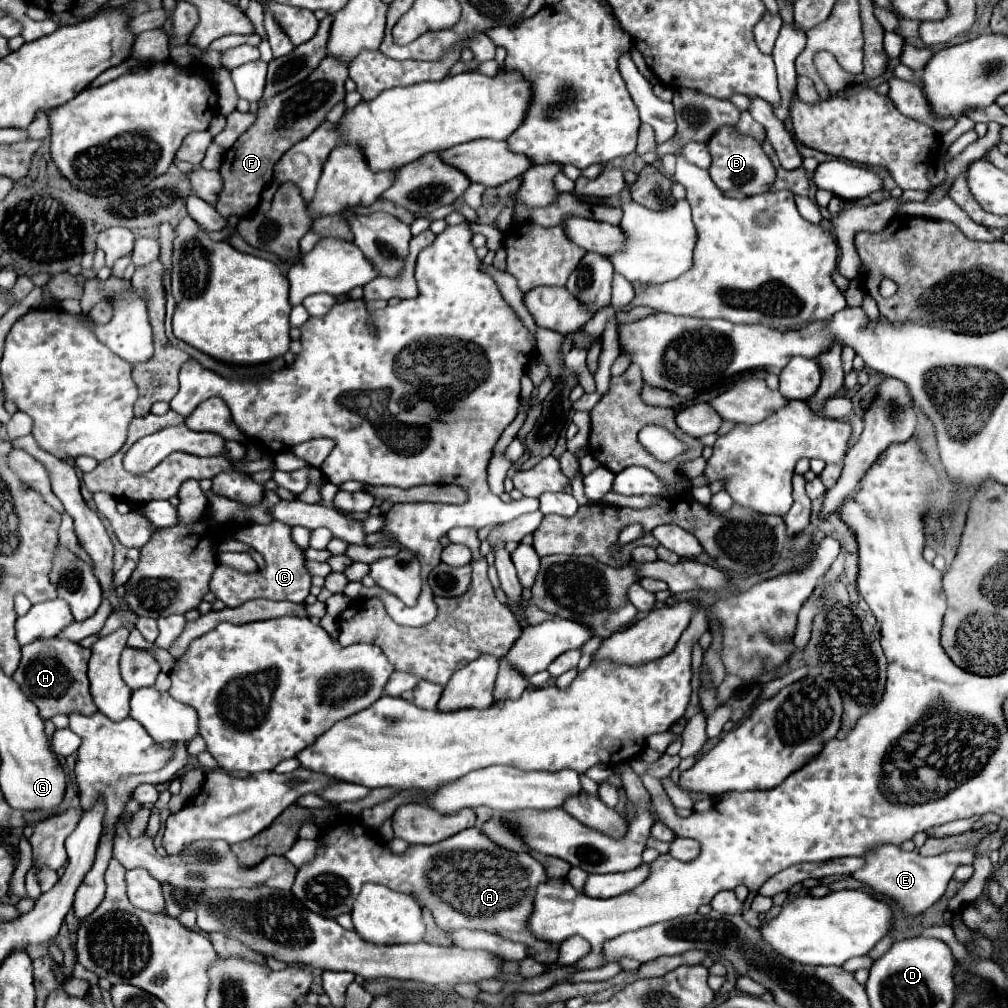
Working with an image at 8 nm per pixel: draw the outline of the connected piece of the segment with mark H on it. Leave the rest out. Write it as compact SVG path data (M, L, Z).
M40 639L22 647L22 659L14 673L14 681L20 685L24 695L38 707L42 719L50 719L58 713L78 711L82 715L92 715L96 711L92 695L88 691L88 659L90 649L78 643L66 643L62 639Z

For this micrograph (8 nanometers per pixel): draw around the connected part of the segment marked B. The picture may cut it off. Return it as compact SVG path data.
M722 127L710 141L708 141L710 153L712 153L712 165L710 165L710 177L722 191L742 191L746 195L758 195L770 191L774 183L776 169L772 161L766 157L758 141L750 137L742 137L734 131L734 127Z

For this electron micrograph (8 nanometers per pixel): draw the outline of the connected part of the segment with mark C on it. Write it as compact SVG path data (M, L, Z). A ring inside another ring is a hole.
M278 521L266 523L266 525L254 523L254 525L248 525L244 529L238 529L236 541L242 541L250 547L256 547L256 551L264 557L266 565L264 565L264 569L258 569L254 573L242 573L242 571L234 570L224 563L218 563L218 569L216 569L209 584L209 589L216 595L216 599L224 601L226 607L238 607L244 601L258 599L258 597L272 599L272 601L280 601L280 599L304 601L306 599L306 595L310 593L310 589L306 591L306 583L310 583L312 577L304 567L302 549L296 547L294 541L290 539L288 525L278 523Z

